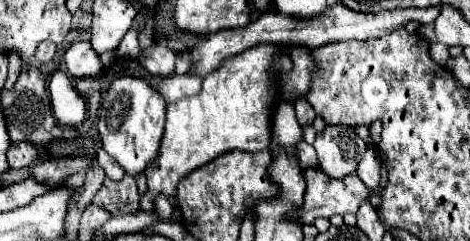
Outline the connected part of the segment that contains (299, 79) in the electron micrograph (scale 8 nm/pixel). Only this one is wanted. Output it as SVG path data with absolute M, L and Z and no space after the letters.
M263 44L227 58L221 68L203 80L203 90L199 94L167 104L167 122L161 138L159 158L155 158L155 162L145 170L149 186L147 192L141 194L139 212L153 212L155 198L159 194L173 200L177 196L177 184L193 170L215 160L219 154L231 150L259 152L269 148L269 114L275 94L285 92L289 100L297 100L299 96L307 94L311 72L315 68L309 48L305 50L299 46L291 50L293 70L285 74L281 82L273 82L269 76L273 54L275 46Z

